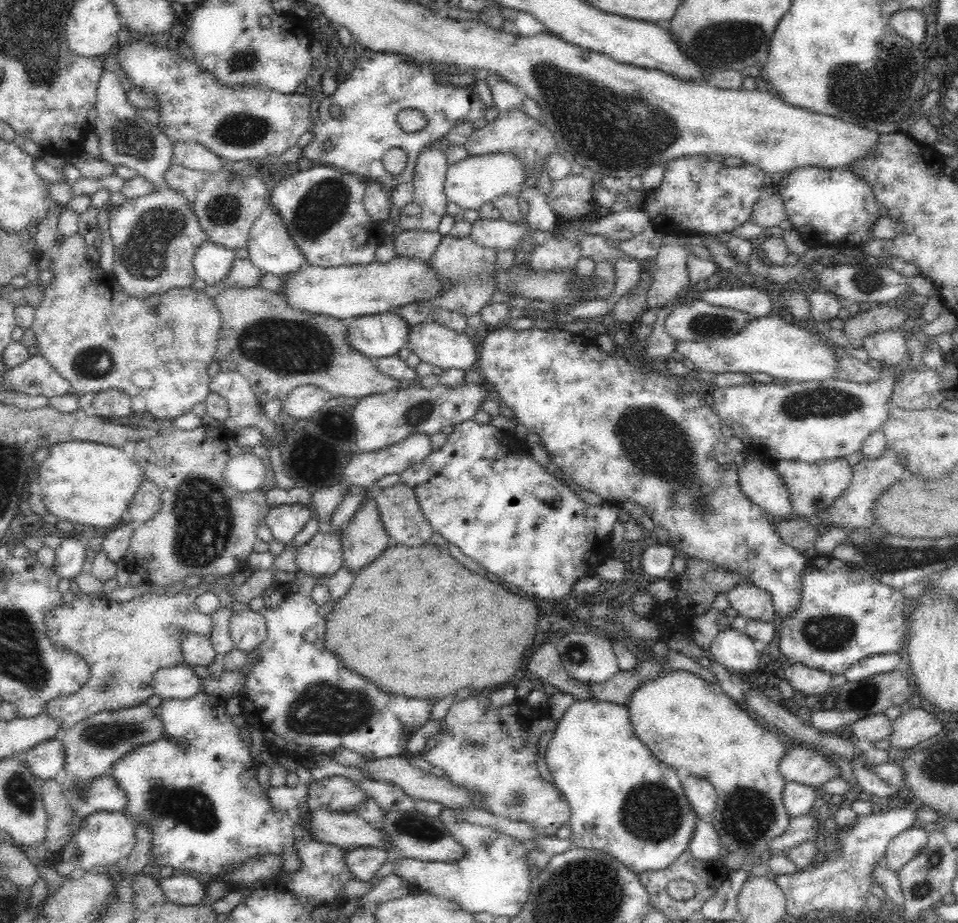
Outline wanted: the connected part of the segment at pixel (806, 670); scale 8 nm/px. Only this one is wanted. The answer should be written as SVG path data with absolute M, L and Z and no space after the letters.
M790 662L790 666L784 670L784 678L788 680L794 691L810 695L824 695L830 692L831 677L830 673L796 662Z

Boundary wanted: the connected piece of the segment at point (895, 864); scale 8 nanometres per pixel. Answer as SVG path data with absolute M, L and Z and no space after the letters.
M919 823L897 834L887 845L885 863L894 871L900 870L927 844L928 837L927 827Z

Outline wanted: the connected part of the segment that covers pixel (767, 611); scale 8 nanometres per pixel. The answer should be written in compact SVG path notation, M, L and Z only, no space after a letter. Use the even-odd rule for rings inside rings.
M743 583L728 590L726 594L728 603L738 615L764 622L772 622L778 615L770 594L758 586Z

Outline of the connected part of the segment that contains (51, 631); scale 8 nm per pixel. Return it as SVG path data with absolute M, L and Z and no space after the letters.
M200 583L196 588L185 587L174 596L150 593L132 598L128 602L116 602L107 597L93 600L79 592L72 602L50 610L44 618L46 635L58 651L70 651L82 657L89 666L88 682L70 693L46 702L42 713L58 721L57 738L81 720L100 711L117 711L140 705L152 691L152 674L158 669L184 663L180 651L180 632L195 632L210 636L213 622L211 615L198 611L196 599L212 592L220 599L220 606L231 608L234 588L221 588Z

